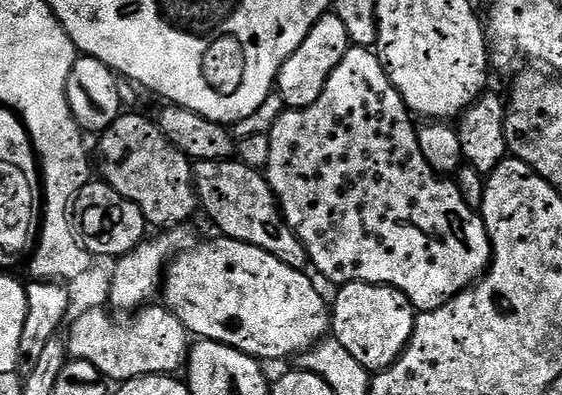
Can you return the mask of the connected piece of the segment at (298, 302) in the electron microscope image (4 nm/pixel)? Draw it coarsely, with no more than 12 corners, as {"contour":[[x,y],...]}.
{"contour":[[214,236],[160,298],[195,339],[259,360],[312,349],[332,310],[306,270]]}

